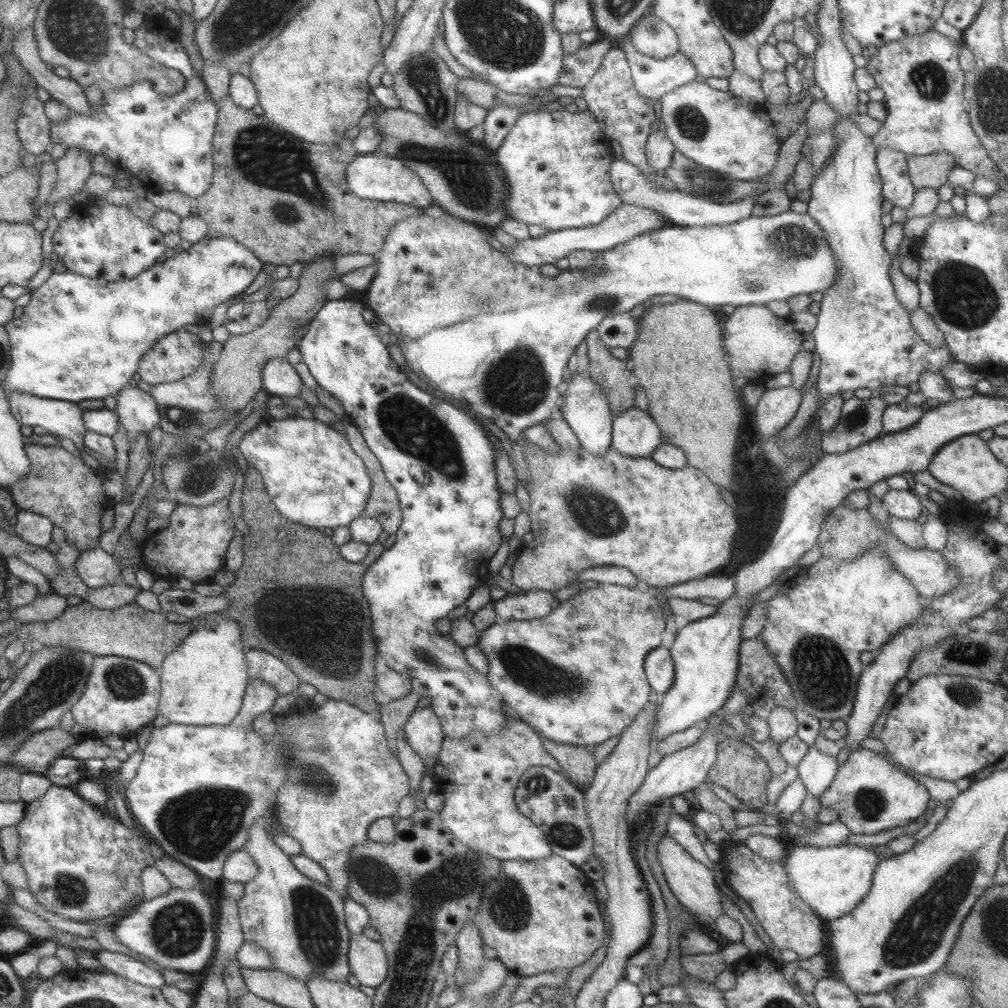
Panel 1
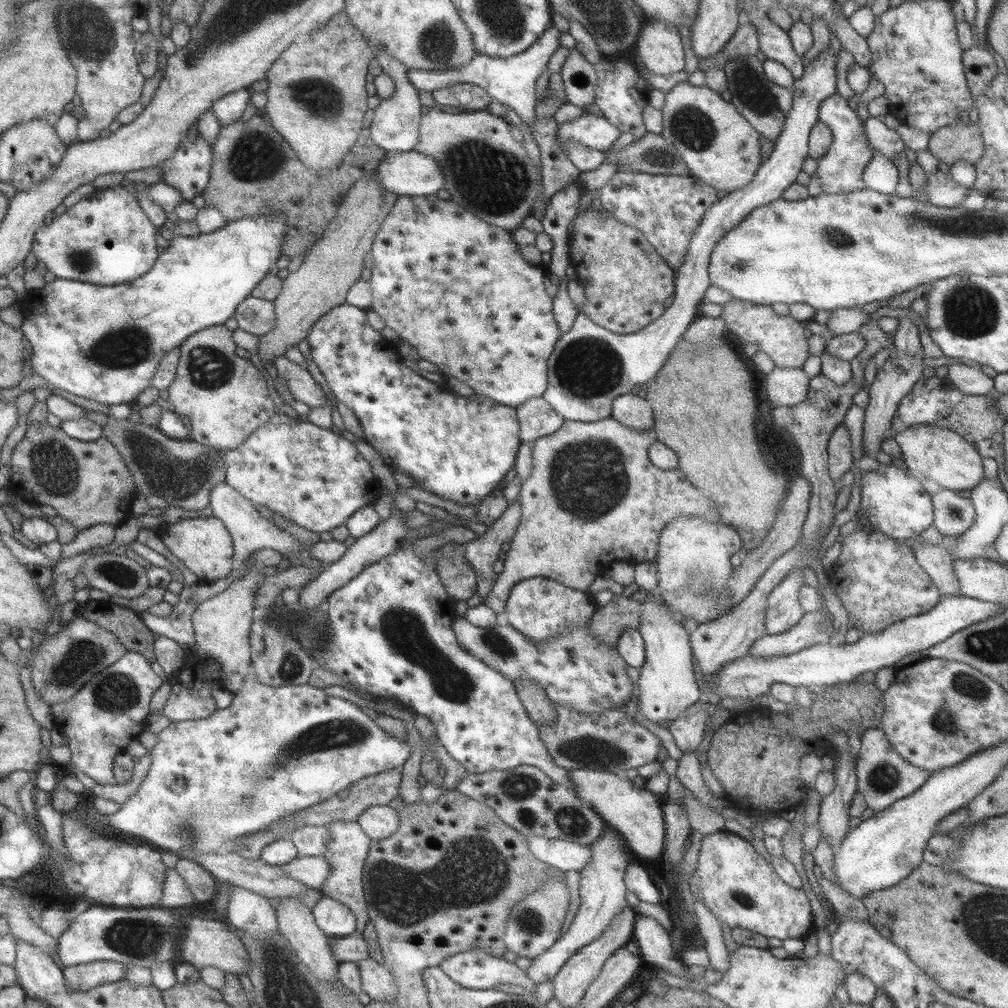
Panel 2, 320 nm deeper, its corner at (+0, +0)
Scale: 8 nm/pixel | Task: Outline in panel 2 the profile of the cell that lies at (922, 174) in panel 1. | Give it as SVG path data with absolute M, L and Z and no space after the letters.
M961 120L934 130L929 135L927 150L947 166L955 161L975 164L983 156L984 144L976 123Z

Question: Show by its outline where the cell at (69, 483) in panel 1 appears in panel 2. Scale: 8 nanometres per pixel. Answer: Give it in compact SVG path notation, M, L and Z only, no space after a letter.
M46 421L26 426L23 438L12 450L10 476L9 491L14 497L38 506L51 506L57 515L76 528L76 532L94 524L119 524L130 516L131 503L137 496L132 474L128 472L115 447L104 436L83 442L67 436L59 426L50 426Z

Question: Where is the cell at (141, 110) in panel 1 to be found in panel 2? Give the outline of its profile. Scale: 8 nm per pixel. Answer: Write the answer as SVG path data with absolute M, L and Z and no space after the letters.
M184 134L175 152L156 168L162 172L159 180L179 191L183 200L190 201L207 186L211 161L211 145L198 135L189 141Z

